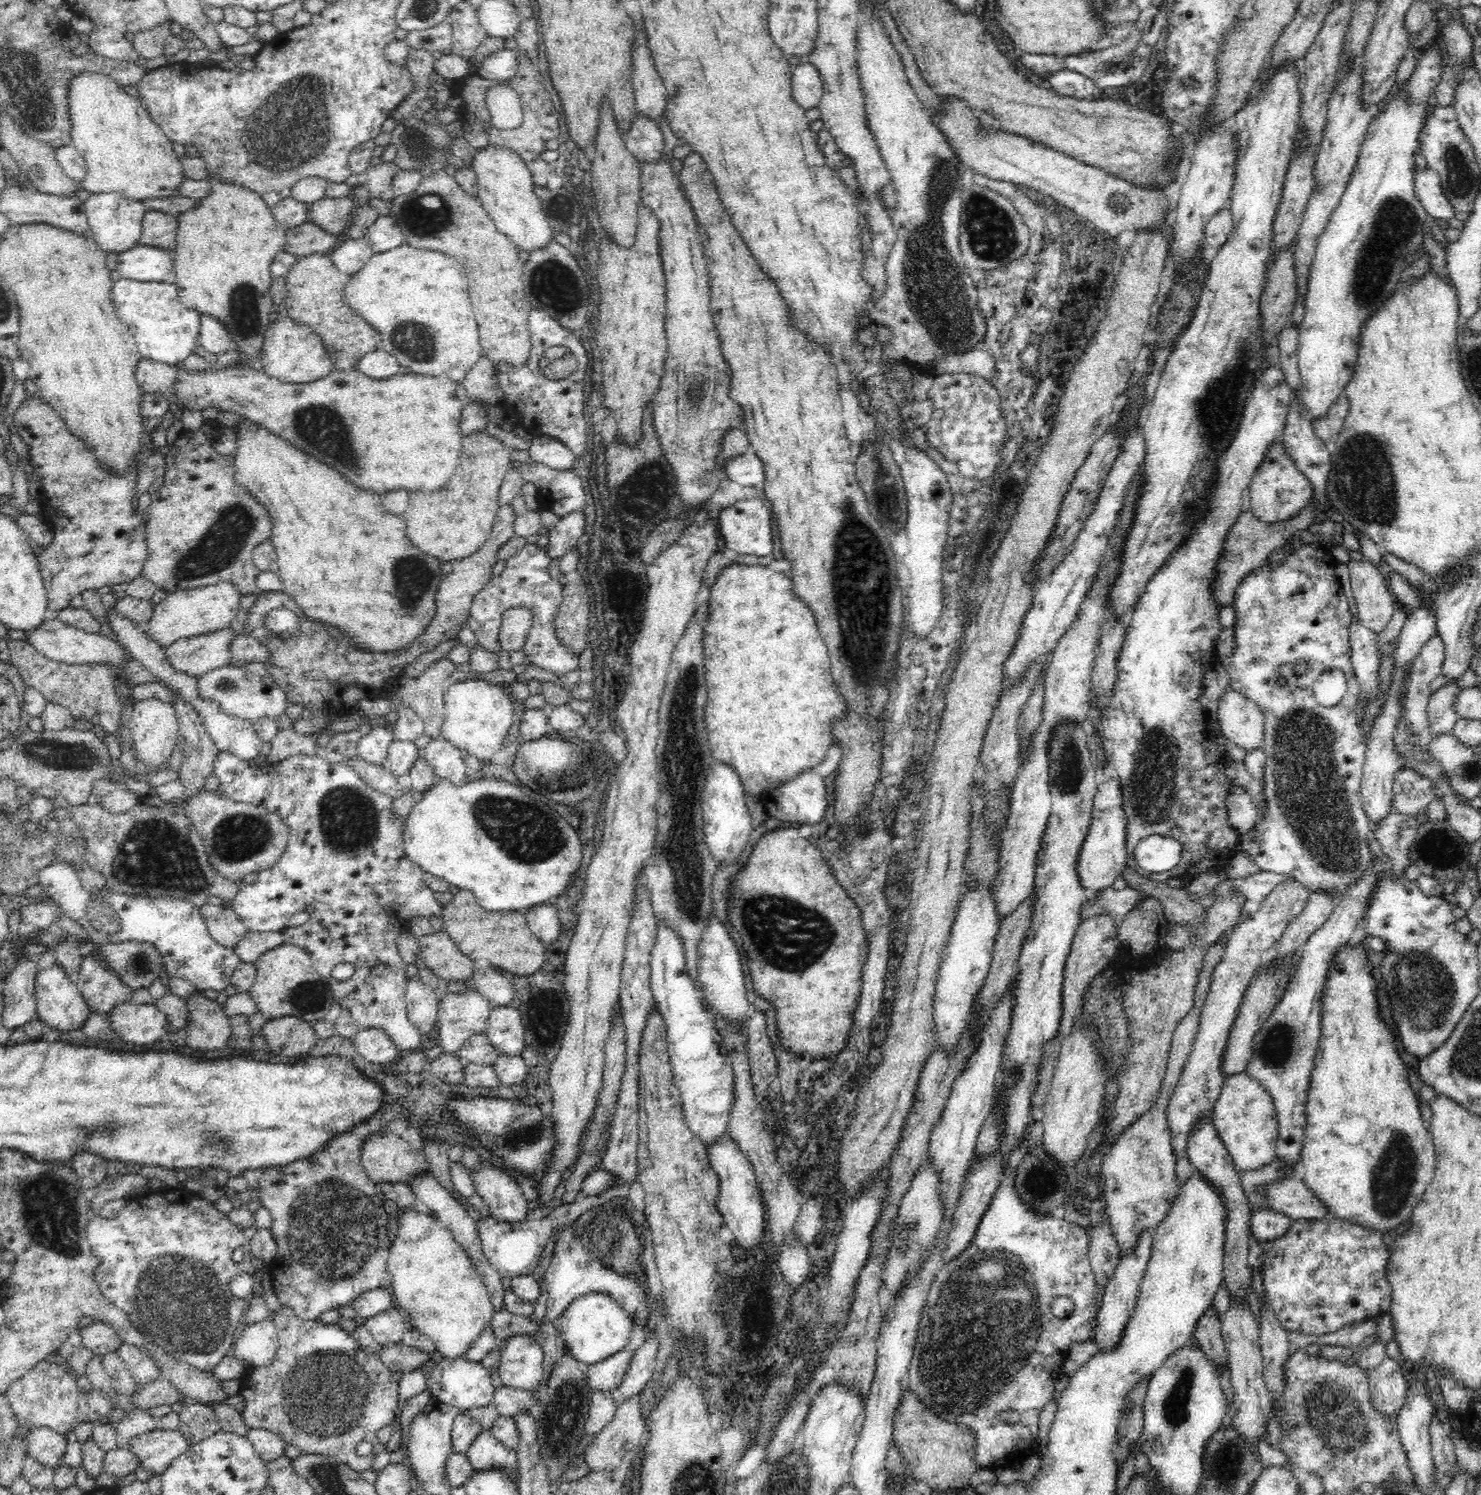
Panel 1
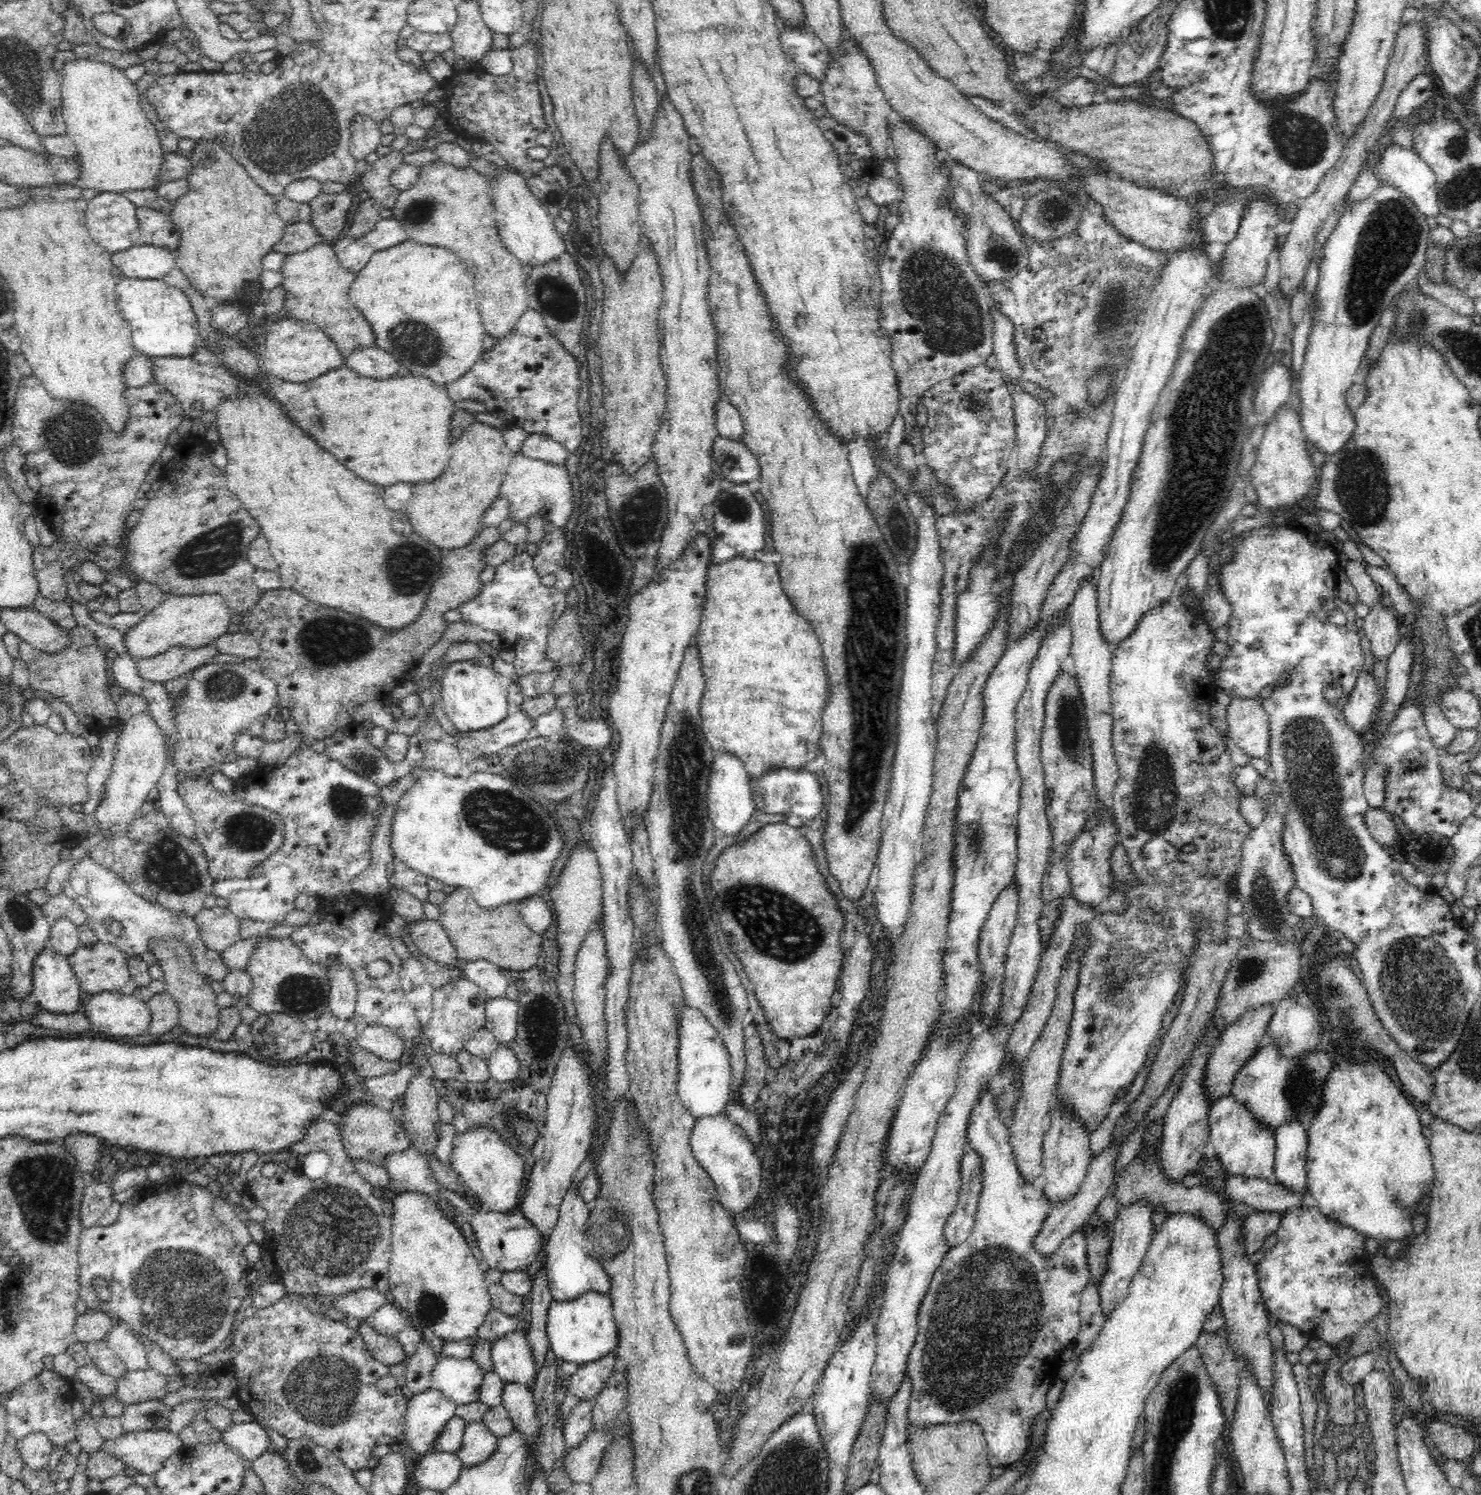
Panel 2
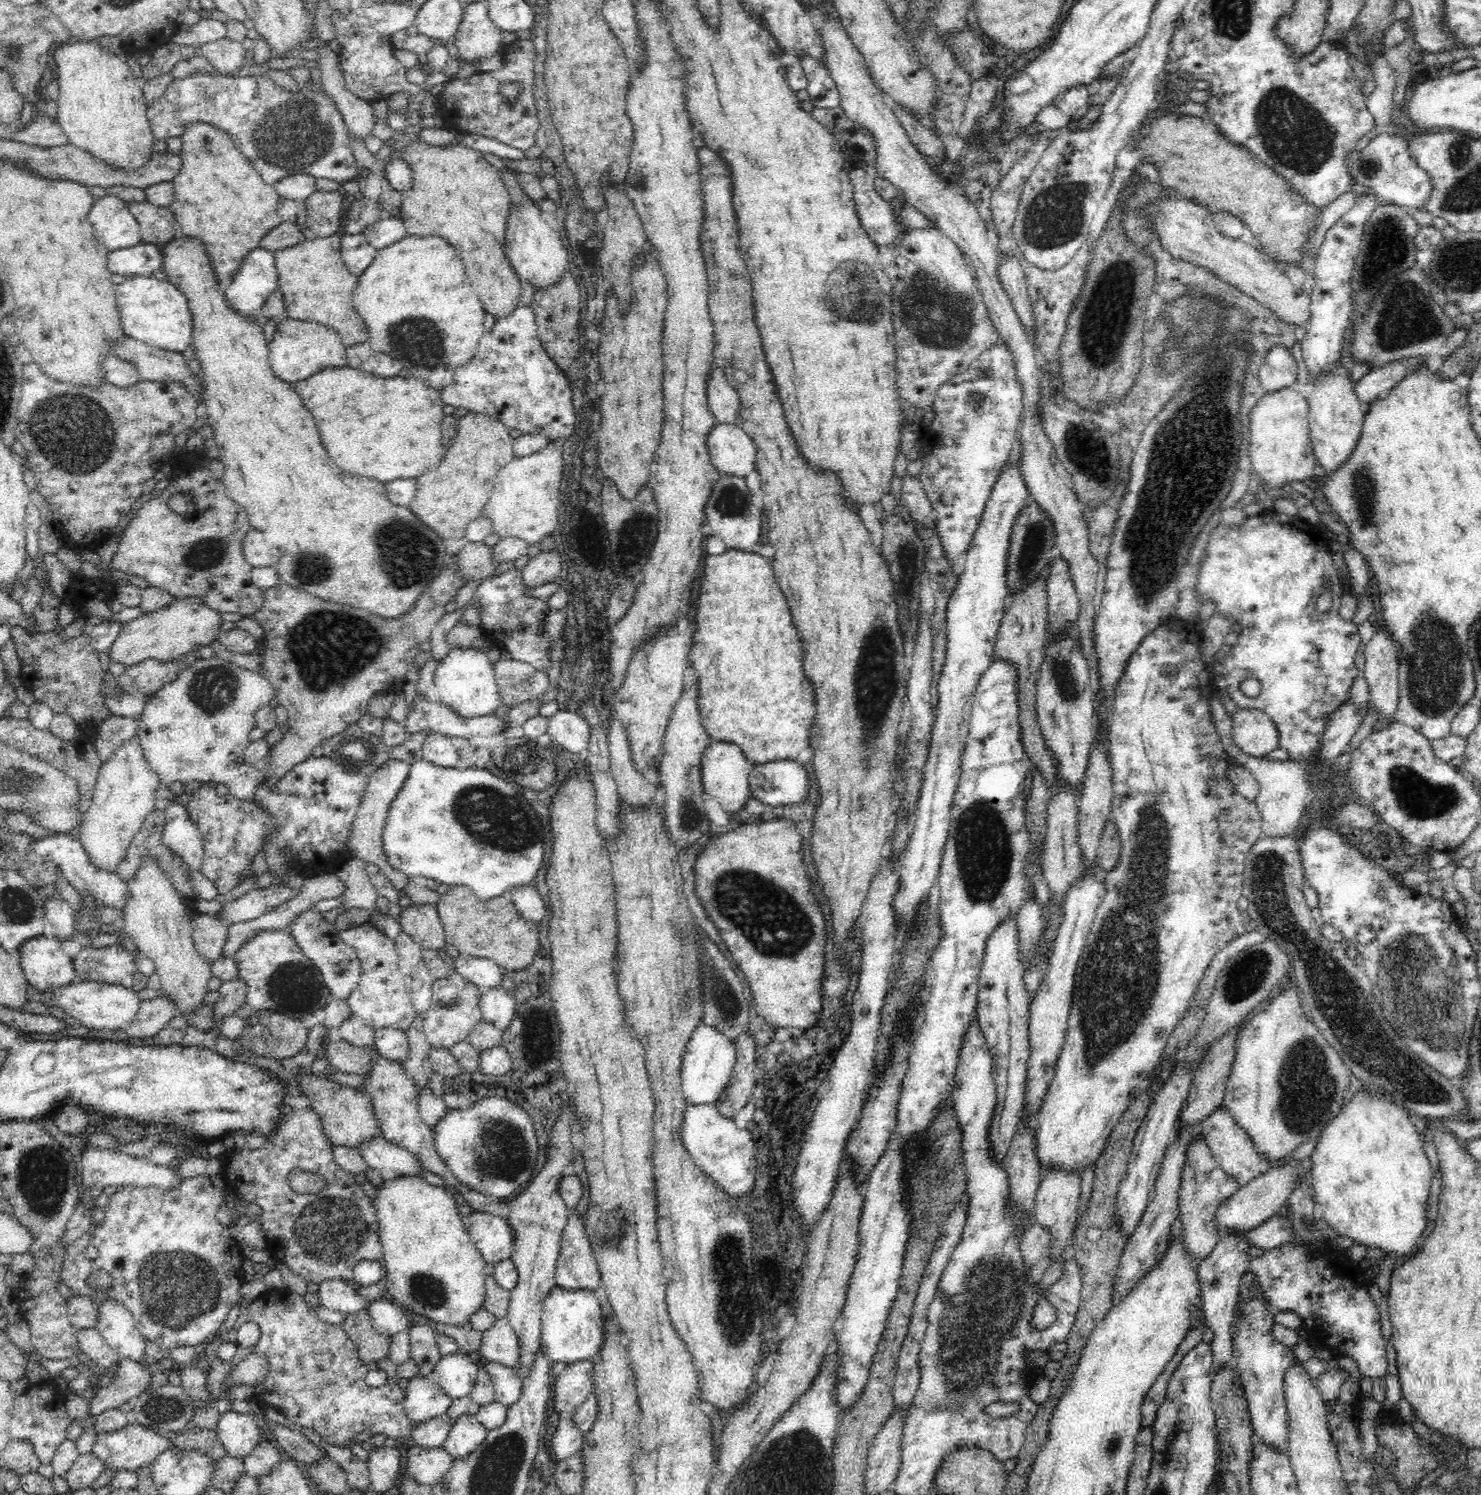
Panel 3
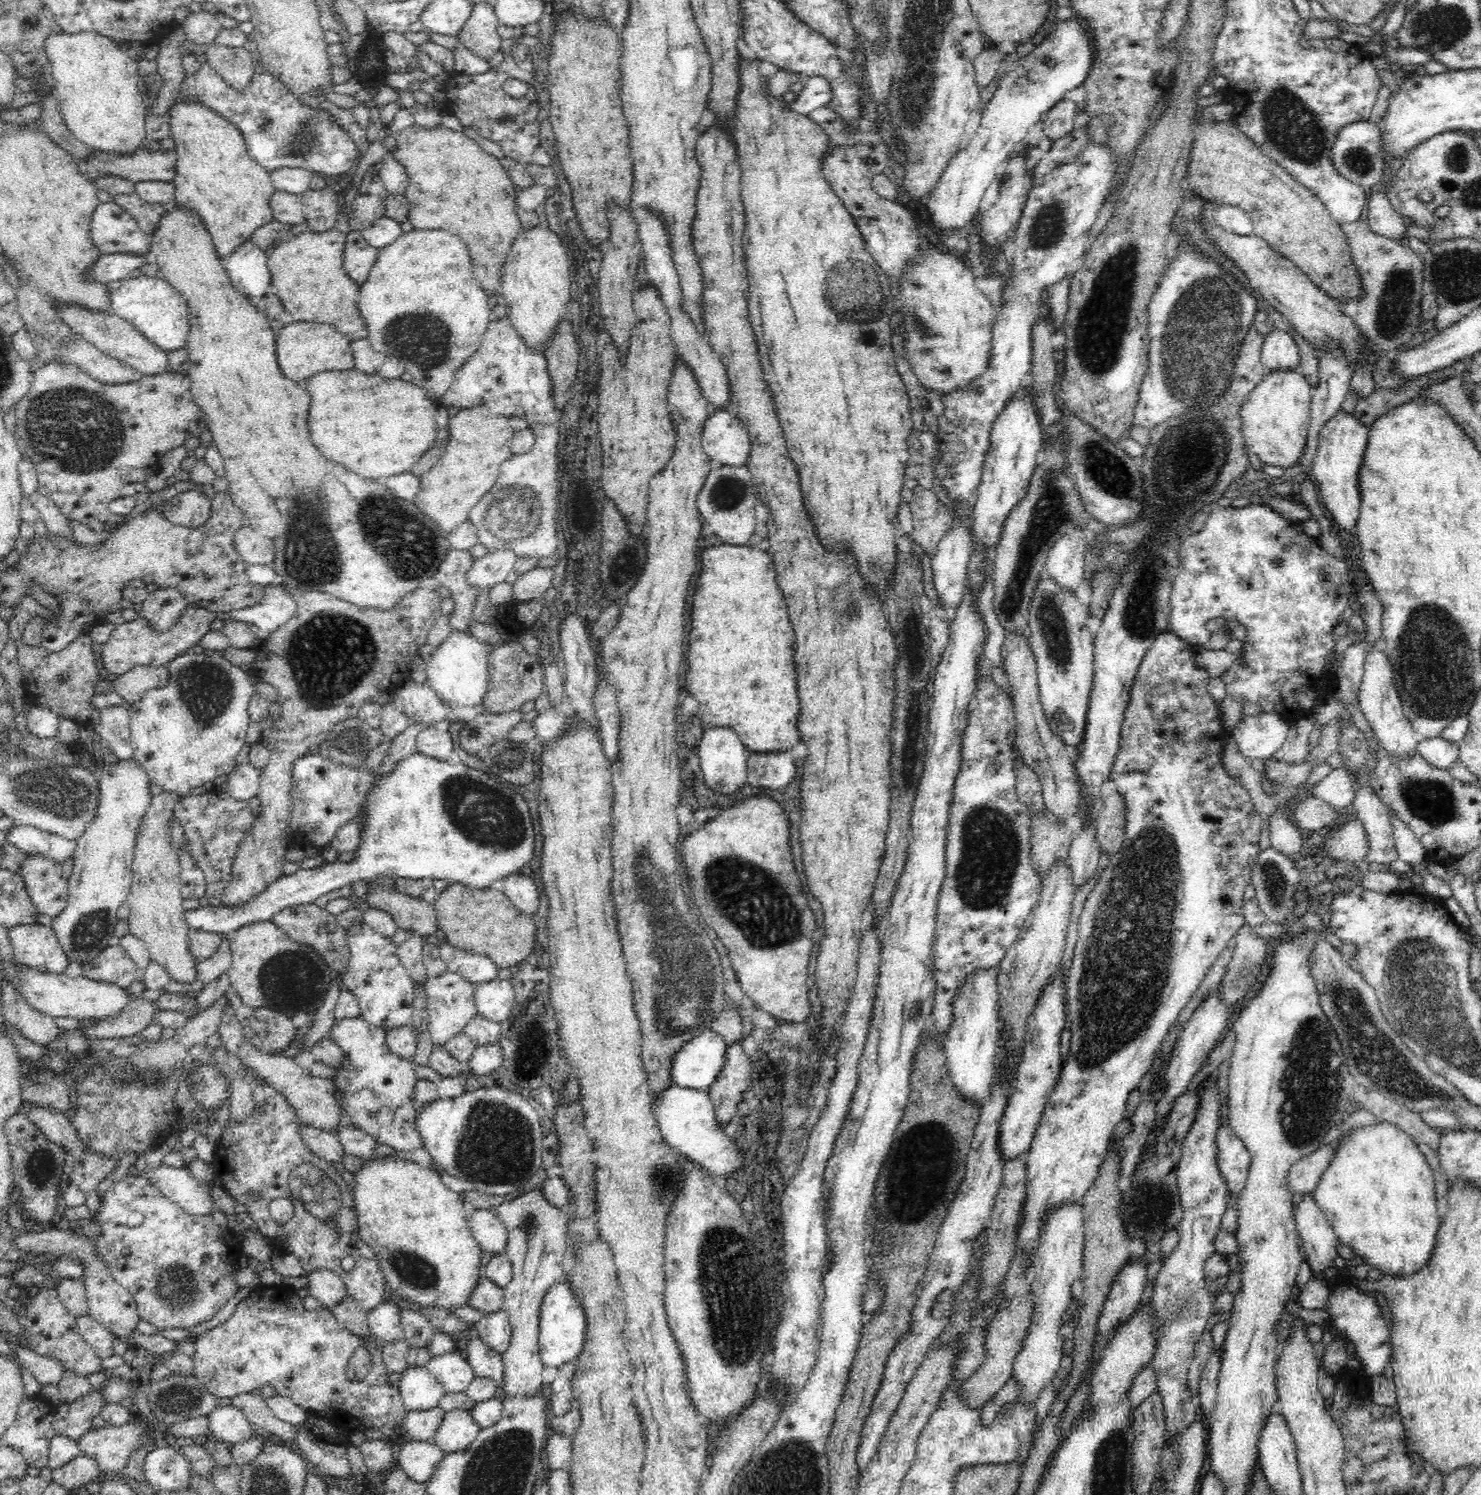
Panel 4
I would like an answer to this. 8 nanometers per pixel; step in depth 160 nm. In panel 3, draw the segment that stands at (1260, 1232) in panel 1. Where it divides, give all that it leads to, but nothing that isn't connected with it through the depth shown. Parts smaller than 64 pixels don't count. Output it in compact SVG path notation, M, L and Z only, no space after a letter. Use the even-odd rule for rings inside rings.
M1226 1234L1207 1258L1199 1264L1201 1306L1204 1311L1205 1324L1214 1333L1210 1342L1213 1353L1211 1376L1214 1376L1222 1366L1230 1366L1233 1362L1232 1332L1235 1320L1235 1307L1239 1302L1239 1285L1243 1275L1248 1272L1252 1245L1244 1241L1242 1235Z

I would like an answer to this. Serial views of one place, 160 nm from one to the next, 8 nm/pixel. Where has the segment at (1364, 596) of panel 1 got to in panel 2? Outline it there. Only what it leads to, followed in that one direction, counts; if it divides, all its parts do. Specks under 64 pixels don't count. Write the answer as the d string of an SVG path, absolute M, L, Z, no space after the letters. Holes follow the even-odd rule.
M1384 595L1360 622L1361 635L1369 639L1369 650L1374 659L1386 662L1396 644L1400 642L1398 622L1399 617L1387 603Z

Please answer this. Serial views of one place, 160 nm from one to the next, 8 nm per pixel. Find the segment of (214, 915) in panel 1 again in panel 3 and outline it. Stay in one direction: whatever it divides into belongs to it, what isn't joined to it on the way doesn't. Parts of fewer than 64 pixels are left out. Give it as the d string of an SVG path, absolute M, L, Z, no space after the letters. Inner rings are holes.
M208 913L191 917L192 938L200 956L214 961L219 958L228 936L229 924Z

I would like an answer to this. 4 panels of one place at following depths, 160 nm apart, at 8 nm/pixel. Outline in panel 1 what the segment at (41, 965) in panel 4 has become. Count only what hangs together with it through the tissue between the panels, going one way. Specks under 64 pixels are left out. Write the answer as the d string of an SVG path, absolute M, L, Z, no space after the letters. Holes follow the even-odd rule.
M54 963L52 967L37 974L35 985L37 1004L35 1015L38 1019L44 1021L52 1029L79 1034L83 1022L90 1018L91 1010L87 1000L75 985L75 981L68 977L66 971L58 963Z

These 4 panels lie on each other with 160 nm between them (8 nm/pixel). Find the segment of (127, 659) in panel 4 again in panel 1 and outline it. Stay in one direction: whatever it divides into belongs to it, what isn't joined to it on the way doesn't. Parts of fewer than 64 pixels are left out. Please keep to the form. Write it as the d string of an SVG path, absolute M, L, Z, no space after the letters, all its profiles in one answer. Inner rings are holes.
M231 581L168 592L166 597L154 607L146 628L147 635L165 648L180 639L228 628L240 609L240 597L239 590Z

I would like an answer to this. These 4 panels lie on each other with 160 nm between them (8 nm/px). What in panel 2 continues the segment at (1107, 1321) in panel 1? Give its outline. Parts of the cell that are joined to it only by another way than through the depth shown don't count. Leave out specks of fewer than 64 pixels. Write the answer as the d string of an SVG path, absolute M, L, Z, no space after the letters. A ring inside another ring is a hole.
M1148 1201L1133 1202L1130 1206L1119 1208L1118 1214L1116 1214L1116 1222L1114 1222L1111 1238L1111 1250L1109 1251L1109 1262L1099 1288L1100 1304L1105 1317L1116 1308L1119 1302L1122 1302L1124 1297L1128 1296L1133 1277L1139 1270L1139 1266L1143 1262L1143 1258L1156 1232L1152 1214L1153 1209Z

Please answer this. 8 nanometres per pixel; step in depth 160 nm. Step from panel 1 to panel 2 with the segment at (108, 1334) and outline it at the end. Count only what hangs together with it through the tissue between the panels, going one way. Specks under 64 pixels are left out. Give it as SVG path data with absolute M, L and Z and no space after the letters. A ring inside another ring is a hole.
M88 1308L84 1314L79 1314L76 1317L74 1332L77 1340L83 1344L104 1341L113 1324L114 1321L109 1314Z

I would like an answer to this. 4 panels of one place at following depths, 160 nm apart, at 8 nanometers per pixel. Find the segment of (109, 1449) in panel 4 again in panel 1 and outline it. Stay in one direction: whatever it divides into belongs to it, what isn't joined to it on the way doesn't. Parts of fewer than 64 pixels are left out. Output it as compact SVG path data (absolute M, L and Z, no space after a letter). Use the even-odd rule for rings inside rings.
M160 1428L139 1434L128 1443L128 1448L140 1459L139 1465L152 1475L162 1475L189 1446L188 1439L179 1430Z

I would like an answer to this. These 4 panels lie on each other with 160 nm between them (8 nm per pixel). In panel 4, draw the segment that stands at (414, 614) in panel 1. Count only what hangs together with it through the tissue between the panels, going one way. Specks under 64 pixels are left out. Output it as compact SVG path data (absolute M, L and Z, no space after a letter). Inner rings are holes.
M175 205L174 210L166 211L158 223L158 228L149 237L151 252L148 255L148 262L158 265L162 278L167 281L184 299L187 300L190 312L190 332L187 338L187 375L191 381L191 394L196 404L204 411L207 417L207 426L213 436L212 443L217 446L225 464L224 476L230 481L230 495L234 504L241 508L245 514L245 524L258 530L265 538L272 539L275 546L275 557L272 562L282 584L289 588L300 589L301 591L320 591L330 593L336 598L351 602L362 608L378 610L391 609L405 594L411 593L414 589L420 588L420 582L430 578L439 569L440 563L444 560L446 553L451 549L447 534L439 526L420 512L416 503L406 502L394 496L390 489L376 480L360 478L358 474L348 474L348 470L336 462L328 462L320 454L320 450L312 444L310 432L308 432L308 408L310 408L310 396L304 388L300 388L296 382L284 377L280 370L276 356L276 336L269 324L269 319L256 306L238 290L234 289L227 270L222 265L221 258L216 254L216 248L212 243L212 235L200 221L198 213Z

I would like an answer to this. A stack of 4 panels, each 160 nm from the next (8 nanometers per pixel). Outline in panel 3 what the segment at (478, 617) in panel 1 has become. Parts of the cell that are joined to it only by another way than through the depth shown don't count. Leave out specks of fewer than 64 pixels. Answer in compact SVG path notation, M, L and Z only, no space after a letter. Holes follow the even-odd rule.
M513 568L494 576L490 574L477 586L466 608L471 604L481 606L481 626L495 647L510 652L513 659L528 662L536 670L546 672L549 668L549 659L546 655L551 640L542 626L551 608L546 604L546 598L525 595L524 592L528 588L529 586L524 584L520 569Z

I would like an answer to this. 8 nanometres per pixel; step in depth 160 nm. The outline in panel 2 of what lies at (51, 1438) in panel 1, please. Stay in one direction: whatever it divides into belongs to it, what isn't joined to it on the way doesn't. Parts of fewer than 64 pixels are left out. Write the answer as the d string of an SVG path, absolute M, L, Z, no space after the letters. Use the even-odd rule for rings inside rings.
M34 1432L21 1438L17 1449L26 1468L40 1470L46 1468L53 1446L46 1434Z

